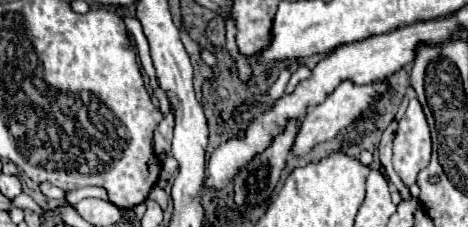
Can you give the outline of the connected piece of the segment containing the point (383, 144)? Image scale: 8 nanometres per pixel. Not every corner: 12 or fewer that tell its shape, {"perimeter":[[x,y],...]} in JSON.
{"perimeter":[[393,120],[381,136],[379,158],[385,174],[399,188],[403,198],[409,190],[393,172],[392,150],[397,120]]}

